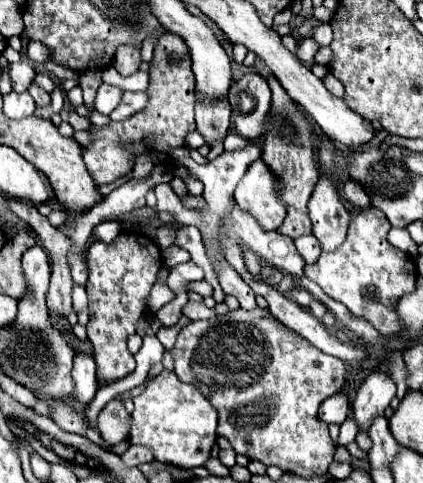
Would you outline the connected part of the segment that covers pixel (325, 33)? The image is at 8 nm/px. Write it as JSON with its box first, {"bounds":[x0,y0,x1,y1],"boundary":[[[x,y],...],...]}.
{"bounds":[312,22,333,46],"boundary":[[[320,22],[315,28],[312,34],[312,37],[319,43],[321,46],[330,45],[333,40],[333,32],[331,26],[328,22]]]}

